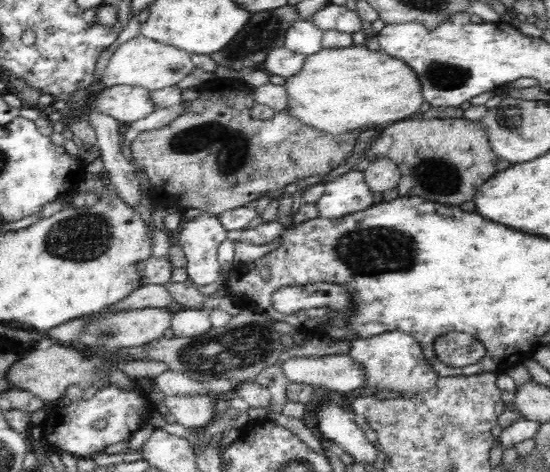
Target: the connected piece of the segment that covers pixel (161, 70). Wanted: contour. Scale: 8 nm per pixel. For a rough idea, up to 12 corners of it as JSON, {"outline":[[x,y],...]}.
{"outline":[[140,33],[115,50],[100,87],[155,91],[195,68],[190,53]]}

